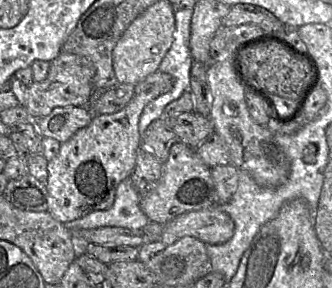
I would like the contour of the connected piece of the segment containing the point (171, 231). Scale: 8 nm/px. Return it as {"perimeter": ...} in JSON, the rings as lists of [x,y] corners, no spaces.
{"perimeter":[[[212,205],[198,211],[183,213],[164,224],[160,241],[164,244],[192,236],[206,244],[228,242],[235,231],[231,216],[222,211],[219,205]]]}

